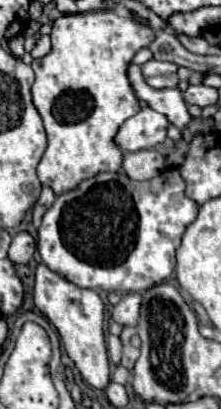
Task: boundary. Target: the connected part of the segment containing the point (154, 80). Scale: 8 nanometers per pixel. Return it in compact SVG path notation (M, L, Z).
M150 59L148 63L142 65L142 75L144 75L144 81L154 89L176 87L178 85L176 69L178 69L178 65L174 65L174 63Z

